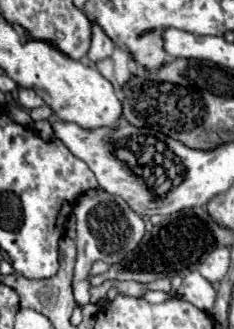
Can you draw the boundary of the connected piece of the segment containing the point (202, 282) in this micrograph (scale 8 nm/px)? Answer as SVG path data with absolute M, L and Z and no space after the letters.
M192 271L184 277L184 281L178 289L178 297L186 299L188 303L192 303L194 307L198 307L202 311L210 311L216 301L216 291L214 291L212 283L208 283L198 271Z

